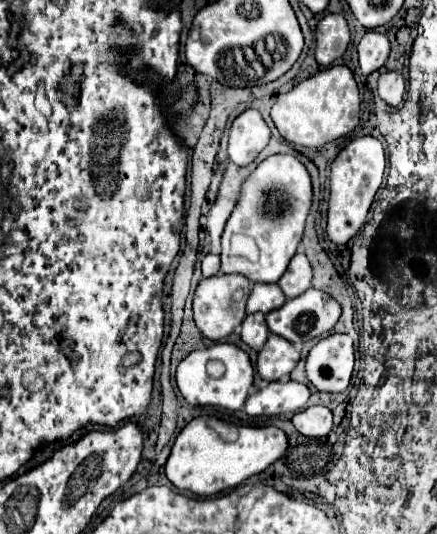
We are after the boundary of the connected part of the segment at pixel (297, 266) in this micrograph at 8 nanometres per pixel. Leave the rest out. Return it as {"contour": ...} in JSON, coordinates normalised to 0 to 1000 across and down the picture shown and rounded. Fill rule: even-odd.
{"contour":[[[680,470],[675,481],[666,485],[657,507],[638,522],[638,537],[648,541],[648,549],[661,560],[670,560],[670,556],[684,556],[689,549],[698,549],[712,537],[712,522],[716,522],[712,493],[707,493],[707,485],[693,470]]]}

